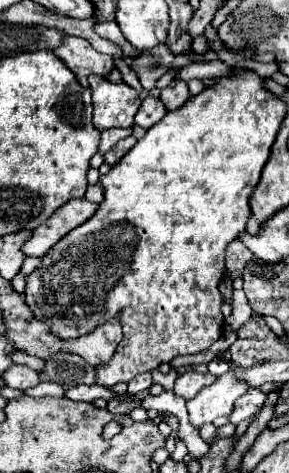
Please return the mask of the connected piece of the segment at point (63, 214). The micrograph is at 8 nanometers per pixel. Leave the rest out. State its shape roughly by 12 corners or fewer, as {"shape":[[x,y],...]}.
{"shape":[[85,198],[55,210],[23,244],[25,256],[43,256],[97,210]]}

